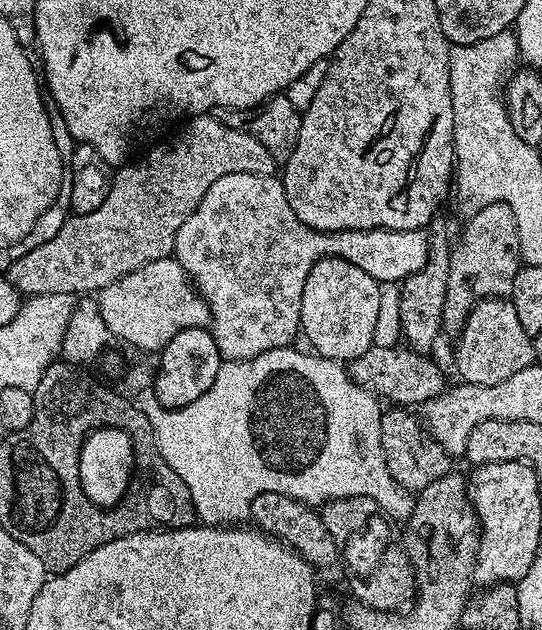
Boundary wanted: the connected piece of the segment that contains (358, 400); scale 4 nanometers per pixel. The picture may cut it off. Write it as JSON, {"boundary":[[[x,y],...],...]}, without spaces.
{"boundary":[[[293,346],[281,347],[280,350],[272,350],[262,353],[255,359],[247,359],[244,363],[225,362],[216,373],[216,381],[212,381],[212,389],[204,393],[192,405],[184,405],[180,409],[171,411],[159,407],[157,399],[147,397],[141,400],[142,411],[151,421],[151,429],[154,431],[155,444],[158,446],[160,457],[164,459],[176,471],[177,476],[187,485],[191,499],[194,502],[197,518],[206,525],[230,525],[243,515],[250,514],[250,502],[260,493],[284,493],[294,499],[313,501],[321,505],[332,499],[347,499],[348,497],[372,497],[378,502],[383,512],[391,516],[409,516],[412,511],[412,499],[394,482],[392,473],[388,473],[386,454],[382,451],[382,417],[383,404],[377,395],[371,393],[366,387],[362,387],[354,379],[351,379],[349,370],[341,362],[334,359],[326,359],[317,353],[305,355],[302,351],[294,351]]]}

